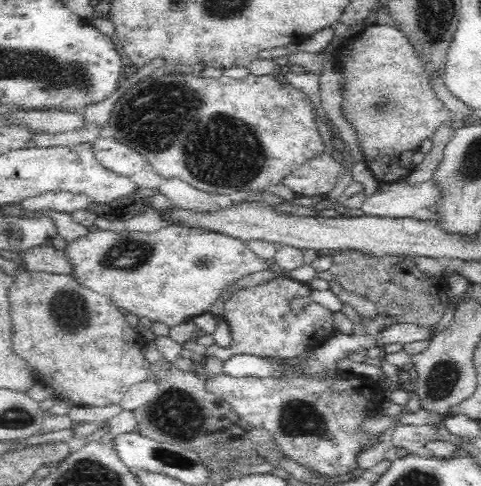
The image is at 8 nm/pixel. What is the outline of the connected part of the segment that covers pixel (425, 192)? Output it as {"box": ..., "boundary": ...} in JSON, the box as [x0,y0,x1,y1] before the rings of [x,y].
{"box":[360,178,436,219],"boundary":[[[405,178],[379,182],[375,192],[362,202],[360,209],[367,216],[389,219],[410,217],[418,209],[426,210],[434,202],[436,189],[432,181],[412,184]]]}

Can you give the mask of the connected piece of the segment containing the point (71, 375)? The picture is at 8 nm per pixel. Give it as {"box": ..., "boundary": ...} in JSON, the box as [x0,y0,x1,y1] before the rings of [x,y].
{"box":[9,270,151,406],"boundary":[[[22,270],[14,277],[9,288],[13,349],[38,370],[39,382],[50,386],[54,397],[69,398],[76,406],[120,405],[133,384],[150,380],[151,363],[144,357],[144,338],[124,319],[125,312],[108,298],[71,276]]]}

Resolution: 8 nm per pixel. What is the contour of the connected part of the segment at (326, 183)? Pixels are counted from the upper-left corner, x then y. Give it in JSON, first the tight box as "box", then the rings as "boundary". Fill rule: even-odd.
{"box":[282,153,341,196],"boundary":[[[323,153],[320,158],[314,158],[300,165],[282,183],[288,186],[296,196],[326,194],[333,190],[341,167]]]}

